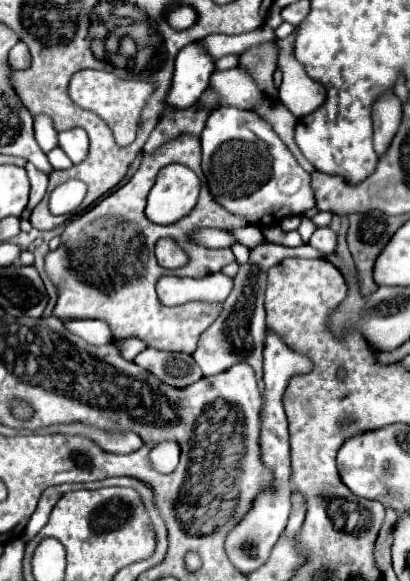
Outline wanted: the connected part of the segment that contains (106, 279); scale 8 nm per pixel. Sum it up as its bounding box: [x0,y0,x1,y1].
[45,135,249,353]

